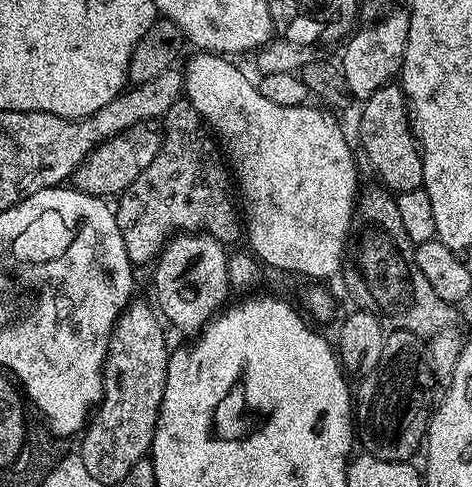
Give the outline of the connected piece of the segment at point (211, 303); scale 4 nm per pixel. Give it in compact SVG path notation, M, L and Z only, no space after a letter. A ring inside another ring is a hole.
M176 234L159 252L159 258L153 263L156 299L154 302L157 304L158 314L168 324L171 322L177 330L184 331L187 335L194 336L202 331L220 311L224 310L228 302L227 295L232 294L227 272L228 254L228 248L211 235Z

